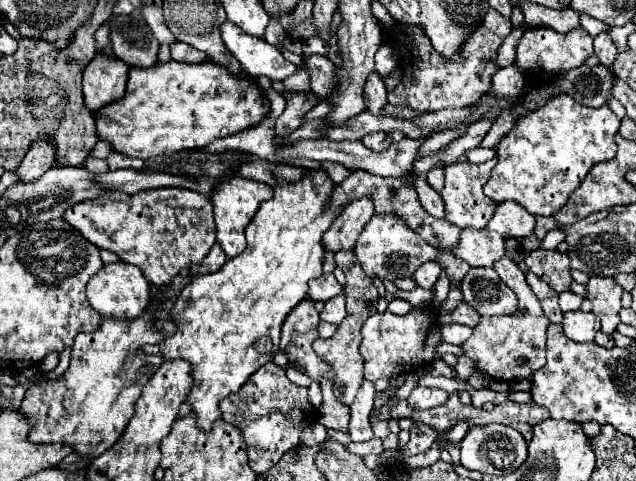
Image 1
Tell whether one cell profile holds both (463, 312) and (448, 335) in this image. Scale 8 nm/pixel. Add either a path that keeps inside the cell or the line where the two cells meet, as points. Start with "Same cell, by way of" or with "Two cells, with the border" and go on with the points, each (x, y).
Two cells, with the border (442, 324), (458, 323), (461, 325), (466, 325), (467, 327), (470, 327), (473, 330)

